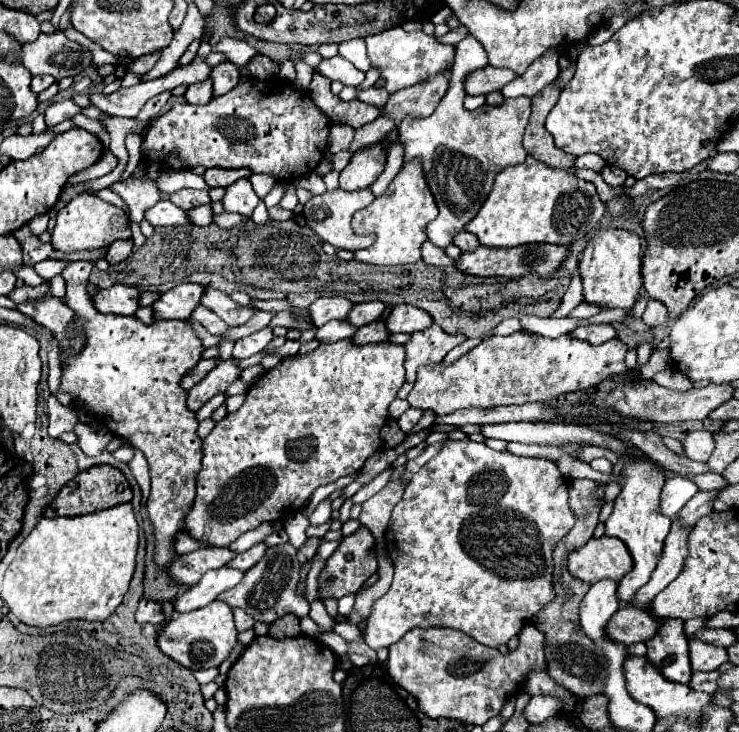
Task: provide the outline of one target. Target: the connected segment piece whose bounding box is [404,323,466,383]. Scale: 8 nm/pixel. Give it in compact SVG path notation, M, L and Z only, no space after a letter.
M430 325L424 331L412 333L412 341L406 343L406 381L416 381L416 369L420 365L438 365L444 355L456 345L464 343L464 335L450 335L440 325Z

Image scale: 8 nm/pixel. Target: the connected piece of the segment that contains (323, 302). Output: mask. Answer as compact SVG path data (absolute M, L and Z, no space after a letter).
M342 295L336 297L320 297L310 305L310 315L316 327L332 321L332 319L346 319L352 311L354 303Z

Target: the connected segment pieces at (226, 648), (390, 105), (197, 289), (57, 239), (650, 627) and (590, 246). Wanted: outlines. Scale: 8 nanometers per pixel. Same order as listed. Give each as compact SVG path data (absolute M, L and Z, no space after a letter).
M212 601L202 609L184 615L174 615L170 623L164 627L164 631L158 635L160 651L192 671L220 667L222 661L230 657L232 647L236 643L238 643L238 631L234 627L234 615L224 601Z
M450 73L430 77L420 85L412 85L412 89L402 89L400 93L392 93L388 103L384 105L384 117L390 117L396 125L404 117L428 117L438 107L440 99L448 89Z
M182 283L166 293L152 305L156 311L156 319L188 319L192 311L200 305L200 297L204 295L204 287L198 283Z
M80 193L70 203L66 203L64 209L58 211L56 227L52 231L52 245L58 251L72 253L72 251L82 251L82 249L108 247L118 239L130 239L130 235L132 233L130 233L128 217L122 209L102 201L100 197L92 193Z
M622 605L614 617L610 619L606 631L614 641L622 641L624 645L632 645L638 641L648 641L660 629L660 621L652 617L646 609Z
M606 227L588 239L586 249L580 259L580 275L584 281L584 301L602 305L606 309L614 307L634 307L642 291L642 241L636 233L618 227Z

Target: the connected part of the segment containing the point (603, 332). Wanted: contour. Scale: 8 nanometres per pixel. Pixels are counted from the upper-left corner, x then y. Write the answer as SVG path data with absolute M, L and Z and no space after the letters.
M602 323L602 325L586 325L586 327L574 329L572 337L590 341L592 345L600 345L600 343L616 337L616 329L612 325L606 325L606 323Z

